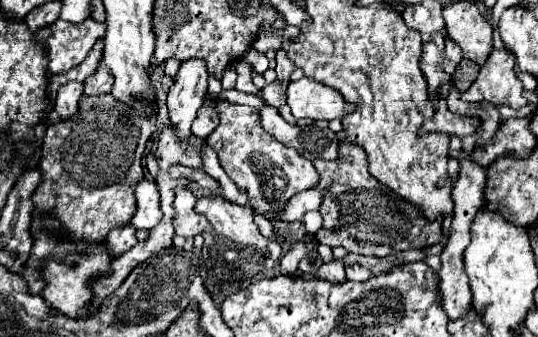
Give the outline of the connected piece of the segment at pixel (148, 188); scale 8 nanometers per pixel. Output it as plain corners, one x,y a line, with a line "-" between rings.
143,180
135,188
137,196
137,212
131,220
135,228
145,228
151,230
153,226
159,224
161,220
161,206
159,206
159,192
157,186
149,180

